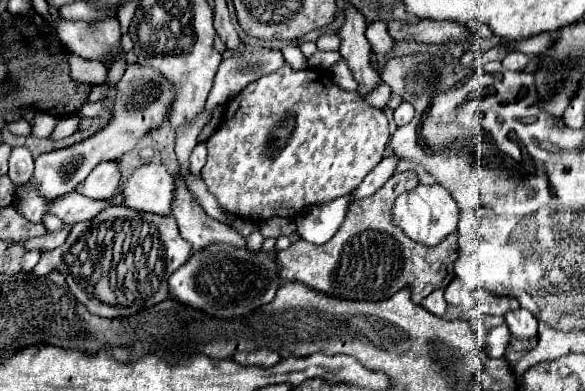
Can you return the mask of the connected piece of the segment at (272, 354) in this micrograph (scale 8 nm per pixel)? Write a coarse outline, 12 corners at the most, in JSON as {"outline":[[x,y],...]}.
{"outline":[[257,349],[235,353],[241,365],[275,365],[281,361],[277,351]]}

